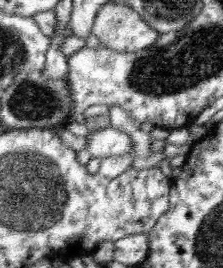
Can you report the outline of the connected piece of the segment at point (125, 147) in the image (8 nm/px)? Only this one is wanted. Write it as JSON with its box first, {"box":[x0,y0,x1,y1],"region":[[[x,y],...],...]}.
{"box":[86,126,134,158],"region":[[[112,126],[88,131],[86,135],[86,149],[92,158],[108,158],[115,156],[133,155],[134,142],[132,136],[122,132]]]}

